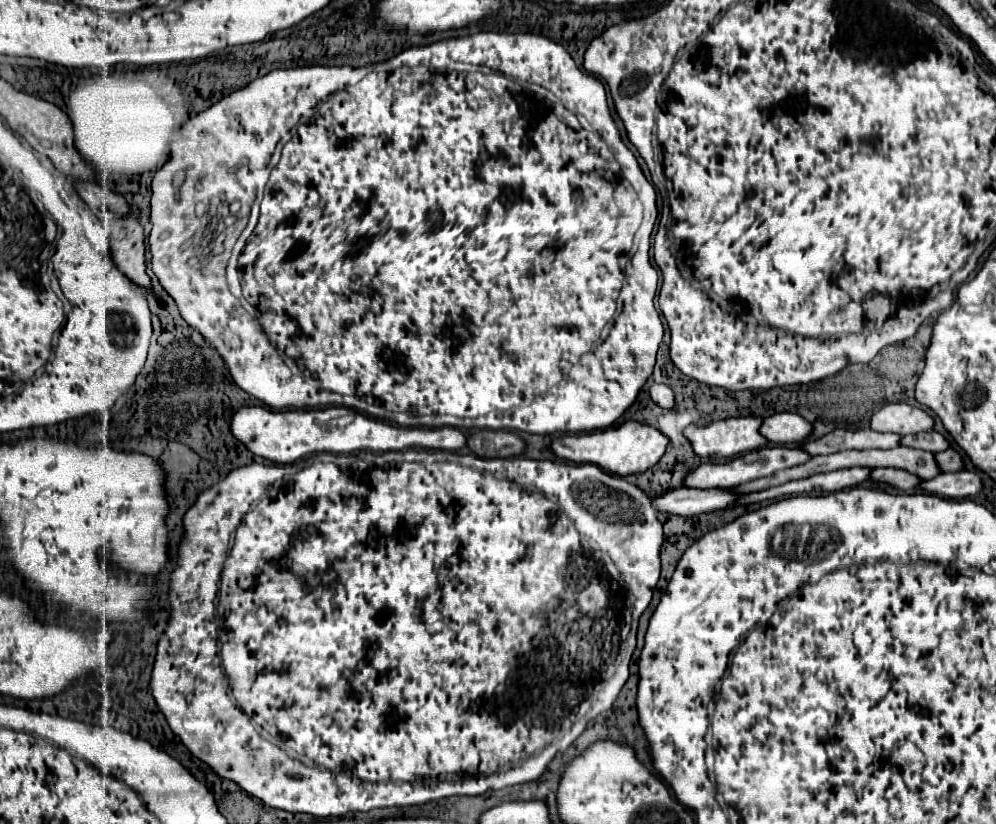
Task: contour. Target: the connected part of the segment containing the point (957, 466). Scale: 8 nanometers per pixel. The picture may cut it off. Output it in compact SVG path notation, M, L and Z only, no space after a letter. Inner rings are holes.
M953 448L937 452L935 456L937 456L937 464L941 464L941 472L957 472L963 468L963 460Z

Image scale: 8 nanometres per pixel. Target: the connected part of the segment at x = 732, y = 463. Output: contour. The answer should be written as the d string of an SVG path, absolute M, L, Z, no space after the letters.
M765 446L765 448L759 448L759 450L753 450L753 452L747 452L739 458L733 458L729 462L721 462L721 464L715 464L715 462L707 462L707 464L701 464L697 468L693 468L685 480L683 480L683 486L687 488L699 488L699 490L707 490L707 488L733 488L733 486L739 486L739 484L745 484L745 482L751 482L751 480L757 480L757 478L763 478L763 476L769 476L777 470L785 470L785 468L793 468L797 464L803 464L807 462L811 456L799 448L785 448L785 446Z

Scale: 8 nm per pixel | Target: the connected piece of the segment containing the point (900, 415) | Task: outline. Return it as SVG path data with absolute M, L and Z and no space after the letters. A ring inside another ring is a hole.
M885 404L871 416L875 432L893 432L899 436L919 434L933 428L933 418L909 404Z

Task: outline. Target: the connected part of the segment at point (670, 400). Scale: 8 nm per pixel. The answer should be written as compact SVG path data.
M653 384L653 386L649 388L649 394L651 394L651 400L653 400L655 404L659 404L661 408L671 410L671 408L675 406L673 390L671 390L669 386L665 386L665 384Z

